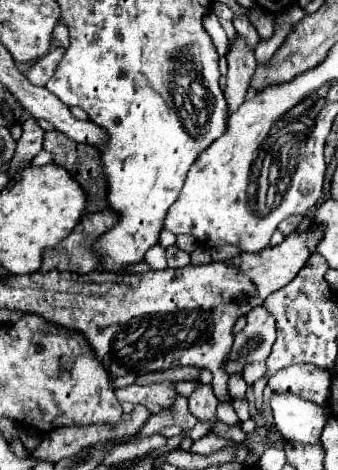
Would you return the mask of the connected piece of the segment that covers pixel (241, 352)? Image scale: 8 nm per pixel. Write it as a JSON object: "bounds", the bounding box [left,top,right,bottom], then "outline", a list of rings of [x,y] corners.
{"bounds":[226,304,276,374],"outline":[[[264,304],[252,308],[246,320],[246,328],[234,336],[234,346],[230,350],[230,360],[226,364],[228,374],[242,372],[242,368],[248,362],[266,360],[276,340],[276,322]]]}

